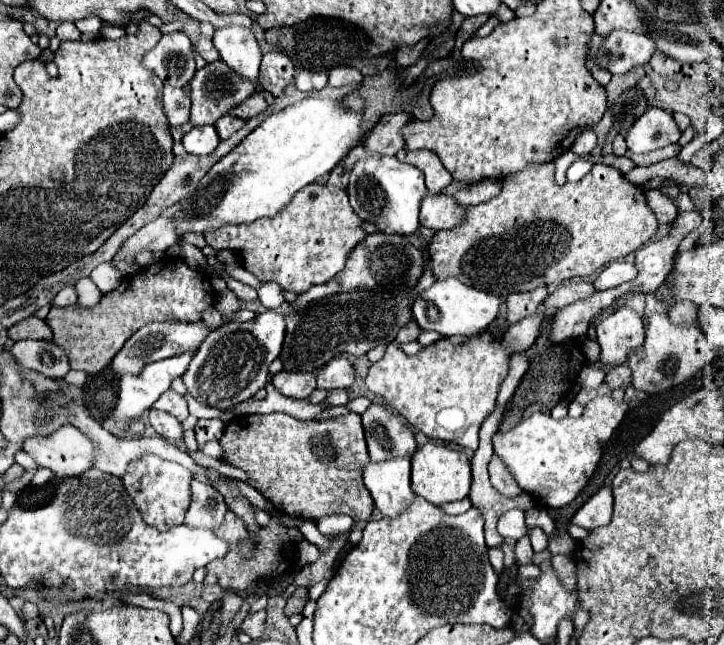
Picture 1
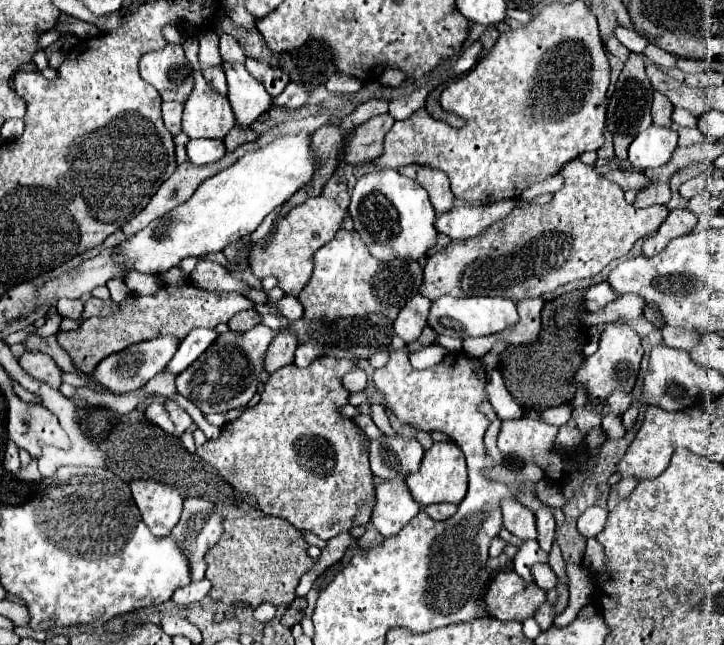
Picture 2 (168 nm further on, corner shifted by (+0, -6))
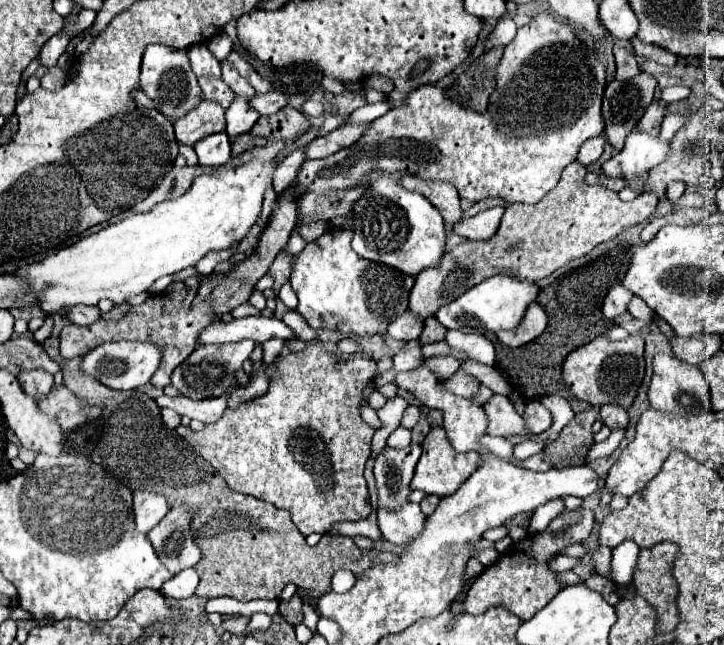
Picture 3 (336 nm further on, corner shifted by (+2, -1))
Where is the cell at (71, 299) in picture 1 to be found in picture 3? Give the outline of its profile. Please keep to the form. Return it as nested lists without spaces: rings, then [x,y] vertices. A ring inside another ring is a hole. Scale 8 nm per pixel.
[[[75,305],[67,311],[69,319],[77,325],[91,325],[101,317],[101,311],[97,307],[85,307],[85,305]]]

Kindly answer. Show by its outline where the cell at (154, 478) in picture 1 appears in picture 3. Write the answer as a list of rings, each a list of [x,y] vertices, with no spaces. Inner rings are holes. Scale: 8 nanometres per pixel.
[[[135,491],[133,493],[133,515],[135,515],[135,529],[147,533],[155,527],[163,515],[167,515],[169,505],[163,495],[151,491]]]

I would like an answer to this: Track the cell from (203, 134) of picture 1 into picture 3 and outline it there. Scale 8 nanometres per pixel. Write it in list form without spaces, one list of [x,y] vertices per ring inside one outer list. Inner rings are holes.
[[[217,133],[211,137],[205,137],[195,145],[195,151],[199,155],[199,165],[207,167],[221,167],[231,159],[231,139],[227,133]]]

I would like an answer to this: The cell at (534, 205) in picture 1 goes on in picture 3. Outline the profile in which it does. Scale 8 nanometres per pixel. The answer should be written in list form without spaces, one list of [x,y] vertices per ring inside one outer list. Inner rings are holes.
[[[577,161],[563,169],[555,189],[551,189],[539,203],[511,203],[505,209],[503,221],[495,237],[489,241],[463,241],[453,251],[443,255],[439,269],[425,269],[415,279],[409,295],[409,311],[421,321],[435,315],[441,305],[455,301],[467,289],[475,287],[491,273],[513,273],[525,281],[539,281],[563,267],[571,259],[583,257],[595,245],[617,237],[623,229],[645,221],[657,207],[653,193],[641,193],[625,203],[615,191],[599,185],[585,185],[587,169]]]

